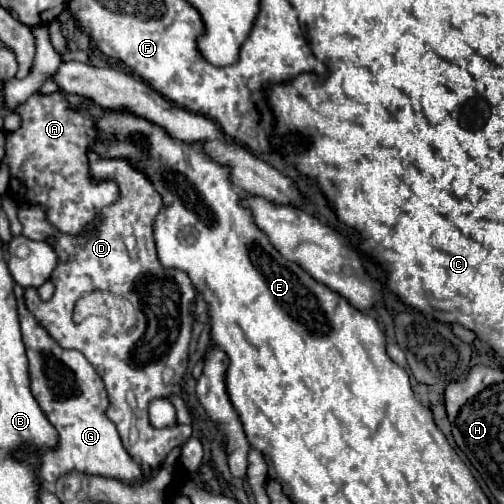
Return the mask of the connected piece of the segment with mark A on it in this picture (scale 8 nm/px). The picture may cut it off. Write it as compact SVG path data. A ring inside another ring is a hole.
M60 92L42 96L32 94L20 108L22 126L14 134L6 134L4 162L10 166L10 186L20 184L24 188L22 202L42 204L48 212L48 220L64 234L80 232L100 208L112 204L118 198L118 188L112 180L94 182L88 178L86 146L94 138L94 120L72 112L66 98Z

